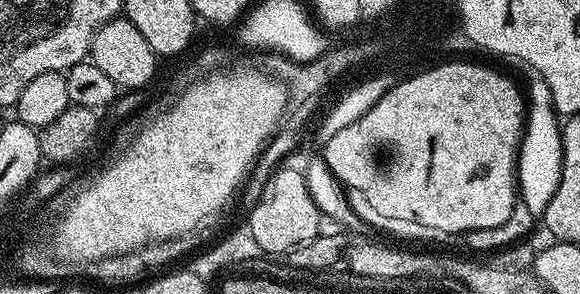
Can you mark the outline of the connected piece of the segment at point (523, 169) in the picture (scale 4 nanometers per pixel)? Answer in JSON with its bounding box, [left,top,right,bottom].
[516,70,563,218]

